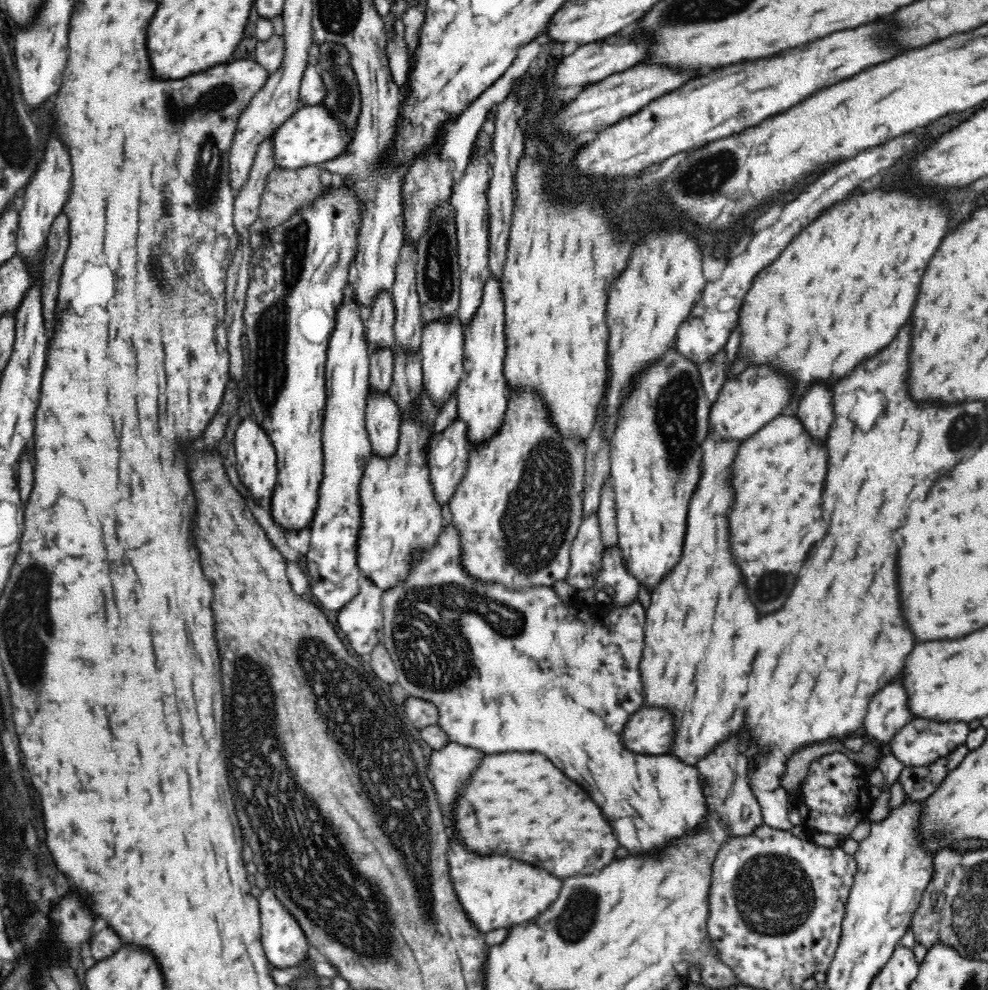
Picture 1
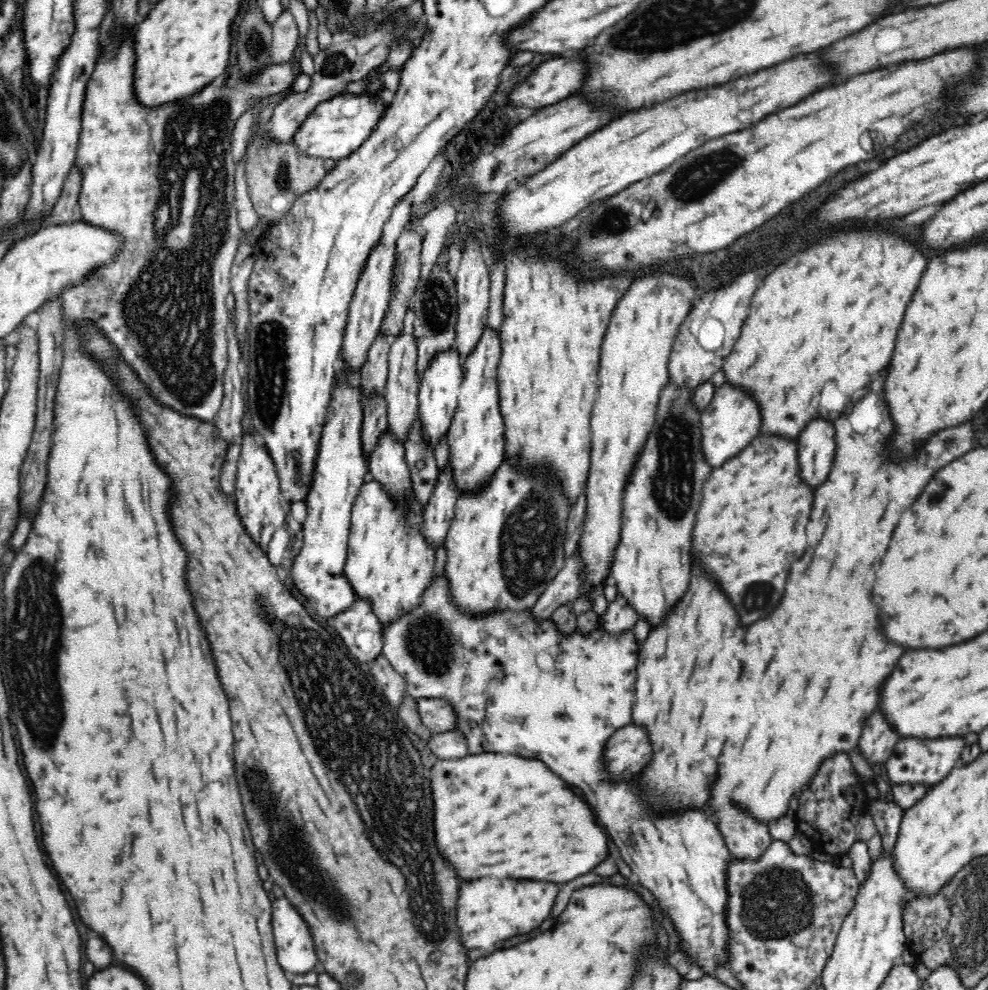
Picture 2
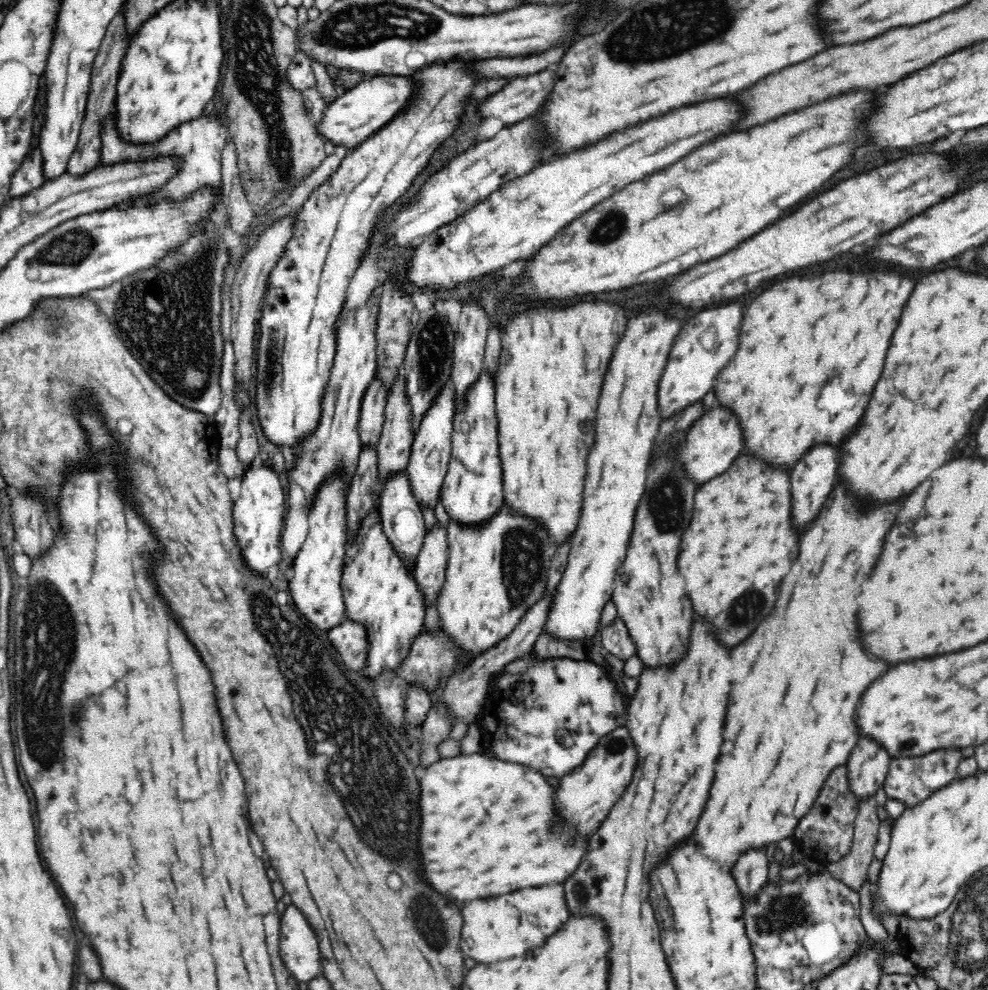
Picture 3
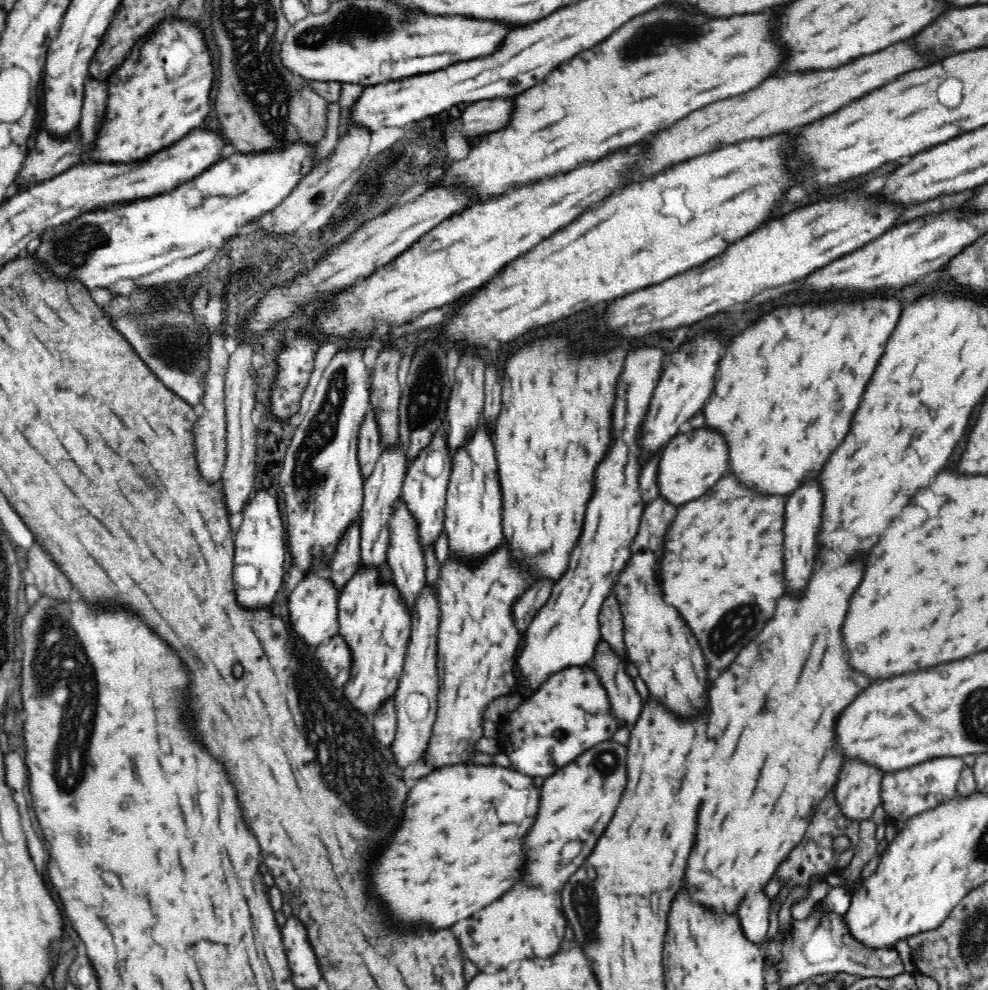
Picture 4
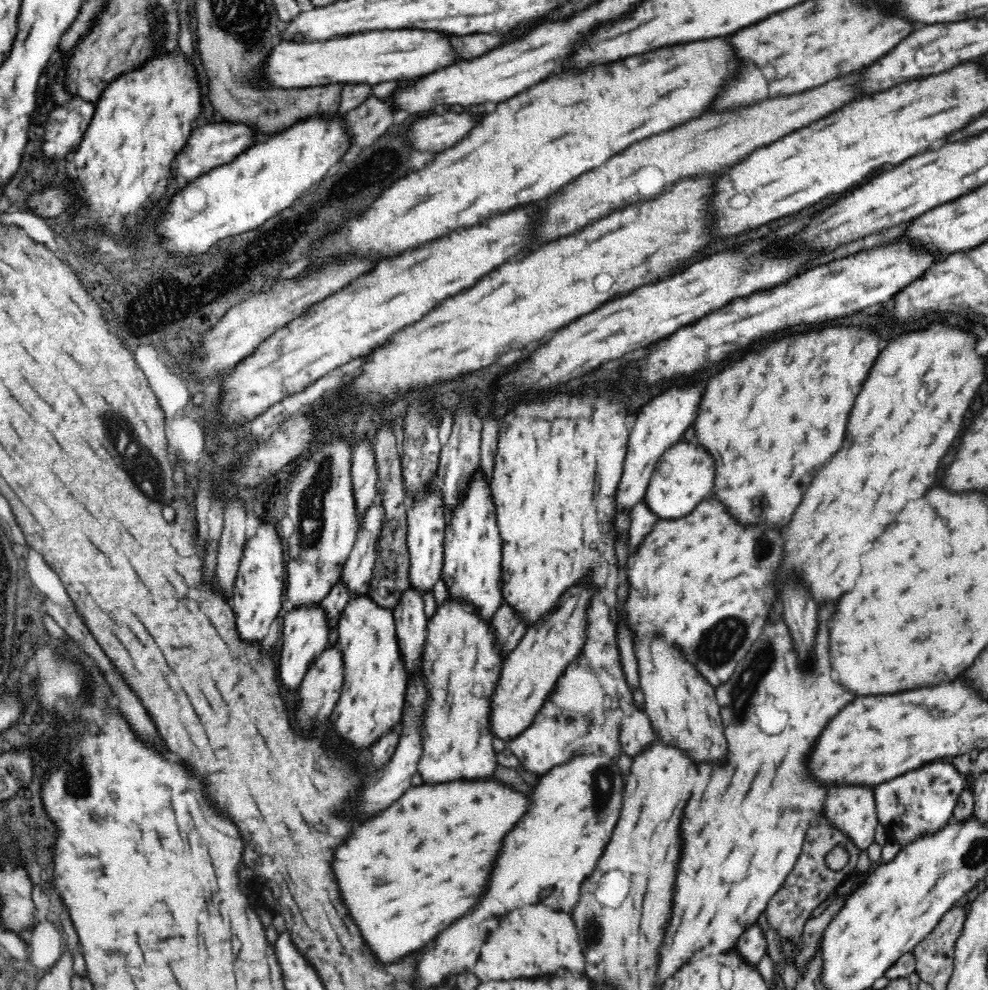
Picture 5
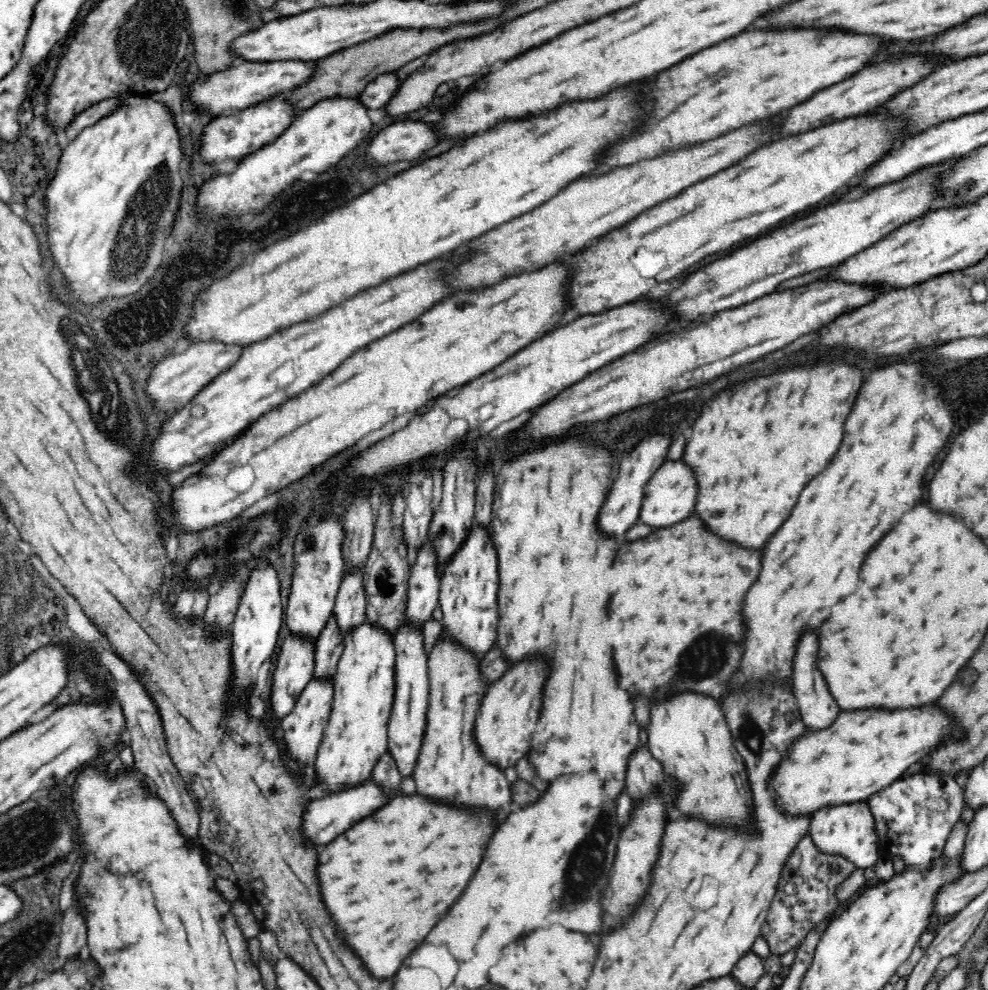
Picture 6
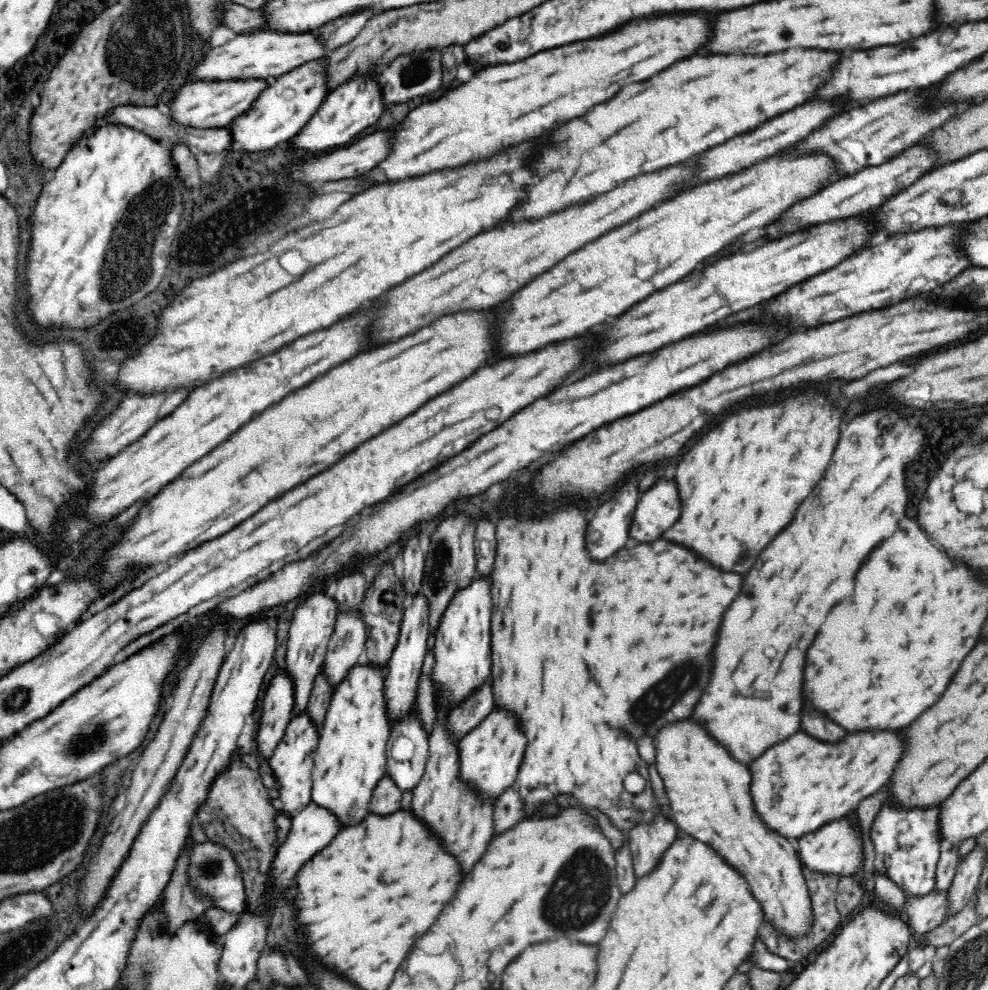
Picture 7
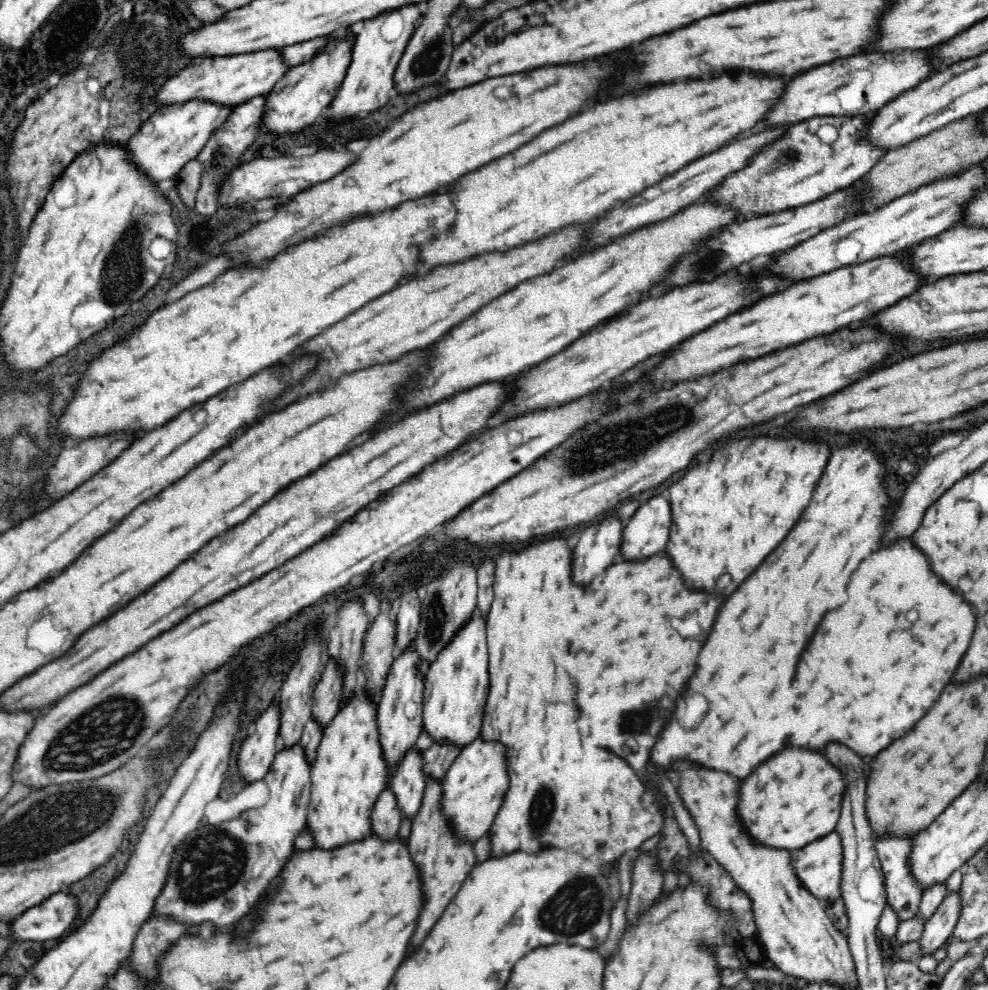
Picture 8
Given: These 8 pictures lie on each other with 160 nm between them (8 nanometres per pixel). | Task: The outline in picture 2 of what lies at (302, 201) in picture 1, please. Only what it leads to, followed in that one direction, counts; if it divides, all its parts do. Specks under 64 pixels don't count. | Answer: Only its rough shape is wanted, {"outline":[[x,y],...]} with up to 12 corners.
{"outline":[[254,116],[248,195],[280,220],[327,176],[324,159],[274,141]]}

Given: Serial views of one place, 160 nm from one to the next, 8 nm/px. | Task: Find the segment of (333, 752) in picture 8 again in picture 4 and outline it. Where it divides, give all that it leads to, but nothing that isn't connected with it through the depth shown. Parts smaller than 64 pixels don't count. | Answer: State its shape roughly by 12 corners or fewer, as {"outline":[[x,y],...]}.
{"outline":[[362,567],[339,596],[352,653],[344,697],[372,718],[394,700],[411,614]]}

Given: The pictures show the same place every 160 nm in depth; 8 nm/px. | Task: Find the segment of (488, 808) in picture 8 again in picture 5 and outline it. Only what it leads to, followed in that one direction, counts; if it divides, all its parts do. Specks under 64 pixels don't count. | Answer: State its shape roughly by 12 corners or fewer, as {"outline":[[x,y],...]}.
{"outline":[[574,586],[505,658],[488,729],[531,726],[586,638],[595,589]]}

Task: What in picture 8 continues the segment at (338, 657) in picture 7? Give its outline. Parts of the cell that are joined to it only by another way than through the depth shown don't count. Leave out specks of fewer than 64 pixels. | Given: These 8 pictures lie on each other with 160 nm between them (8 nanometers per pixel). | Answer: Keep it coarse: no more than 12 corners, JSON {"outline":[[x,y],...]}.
{"outline":[[330,660],[316,684],[311,718],[323,730],[341,706],[342,671]]}

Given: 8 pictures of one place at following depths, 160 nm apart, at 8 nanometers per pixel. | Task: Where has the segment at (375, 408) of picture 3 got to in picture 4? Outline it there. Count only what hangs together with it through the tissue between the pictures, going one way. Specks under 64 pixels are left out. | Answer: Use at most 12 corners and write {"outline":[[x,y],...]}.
{"outline":[[372,408],[360,427],[358,465],[365,481],[383,451]]}

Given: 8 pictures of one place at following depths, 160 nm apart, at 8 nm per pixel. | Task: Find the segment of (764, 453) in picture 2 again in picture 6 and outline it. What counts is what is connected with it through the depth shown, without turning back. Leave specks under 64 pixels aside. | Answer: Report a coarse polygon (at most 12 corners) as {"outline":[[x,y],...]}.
{"outline":[[700,518],[620,538],[620,688],[724,694],[760,554]]}

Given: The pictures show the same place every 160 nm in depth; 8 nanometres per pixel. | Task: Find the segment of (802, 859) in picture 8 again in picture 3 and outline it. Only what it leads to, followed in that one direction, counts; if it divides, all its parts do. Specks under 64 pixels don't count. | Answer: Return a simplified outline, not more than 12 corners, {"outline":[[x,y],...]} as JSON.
{"outline":[[872,739],[857,741],[845,764],[858,802],[883,788],[890,761]]}

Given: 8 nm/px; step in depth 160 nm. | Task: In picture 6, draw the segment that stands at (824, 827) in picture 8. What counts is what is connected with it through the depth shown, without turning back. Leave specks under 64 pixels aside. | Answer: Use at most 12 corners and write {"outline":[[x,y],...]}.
{"outline":[[914,710],[840,712],[770,776],[784,815],[866,802],[948,738]]}

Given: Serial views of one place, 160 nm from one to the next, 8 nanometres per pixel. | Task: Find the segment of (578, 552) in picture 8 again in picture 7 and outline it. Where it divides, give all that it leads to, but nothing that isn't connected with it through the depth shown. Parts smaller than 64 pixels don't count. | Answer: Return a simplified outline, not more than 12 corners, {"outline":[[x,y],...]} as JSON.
{"outline":[[636,476],[596,510],[584,538],[602,564],[631,544],[641,495]]}

